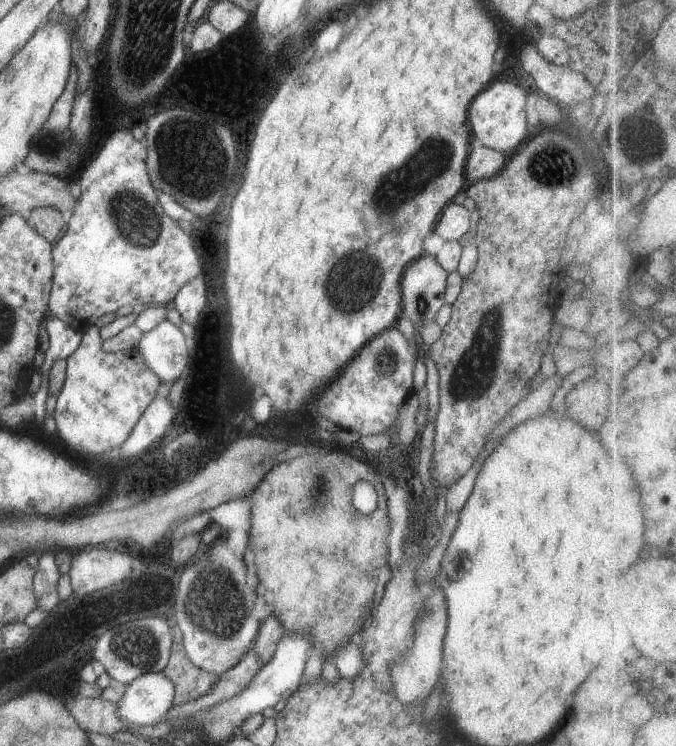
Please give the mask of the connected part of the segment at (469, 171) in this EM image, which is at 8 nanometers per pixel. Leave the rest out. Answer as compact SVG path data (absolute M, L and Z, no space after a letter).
M474 146L467 154L465 176L468 182L490 178L498 174L508 161L509 154L486 146Z

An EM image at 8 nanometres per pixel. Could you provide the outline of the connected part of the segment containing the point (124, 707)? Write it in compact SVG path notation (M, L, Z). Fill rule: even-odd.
M163 671L143 674L125 685L122 698L117 703L118 712L120 712L118 716L122 716L122 722L126 722L130 726L157 725L166 718L166 714L173 706L175 696L174 683L166 678Z

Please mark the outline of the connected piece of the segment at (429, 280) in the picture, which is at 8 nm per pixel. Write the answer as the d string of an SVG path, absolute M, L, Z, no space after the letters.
M428 253L420 256L418 260L410 262L400 281L402 290L402 312L400 316L410 318L416 328L435 320L438 310L445 305L444 292L446 291L447 277L448 273L436 262L435 256Z

